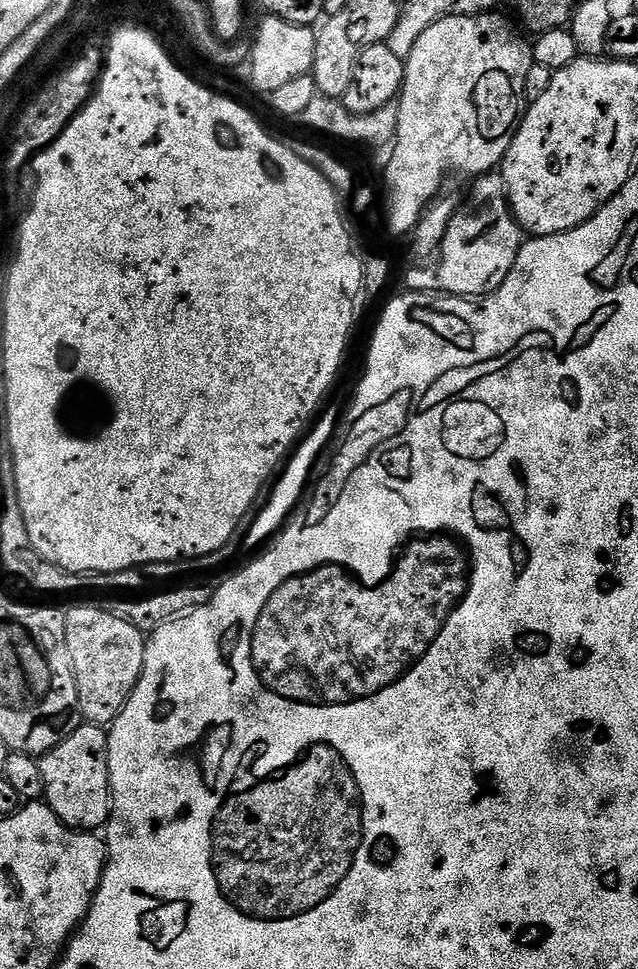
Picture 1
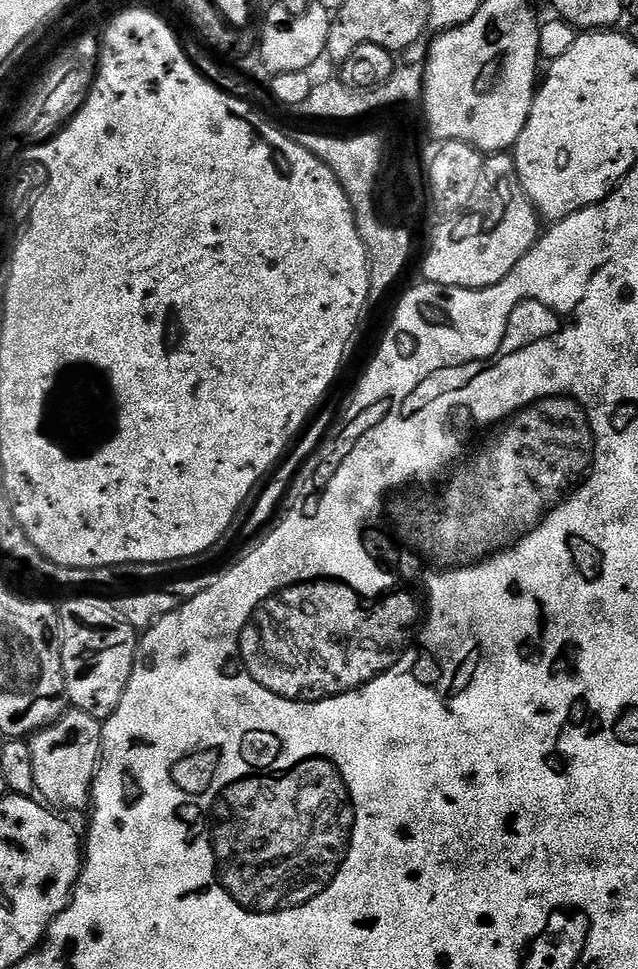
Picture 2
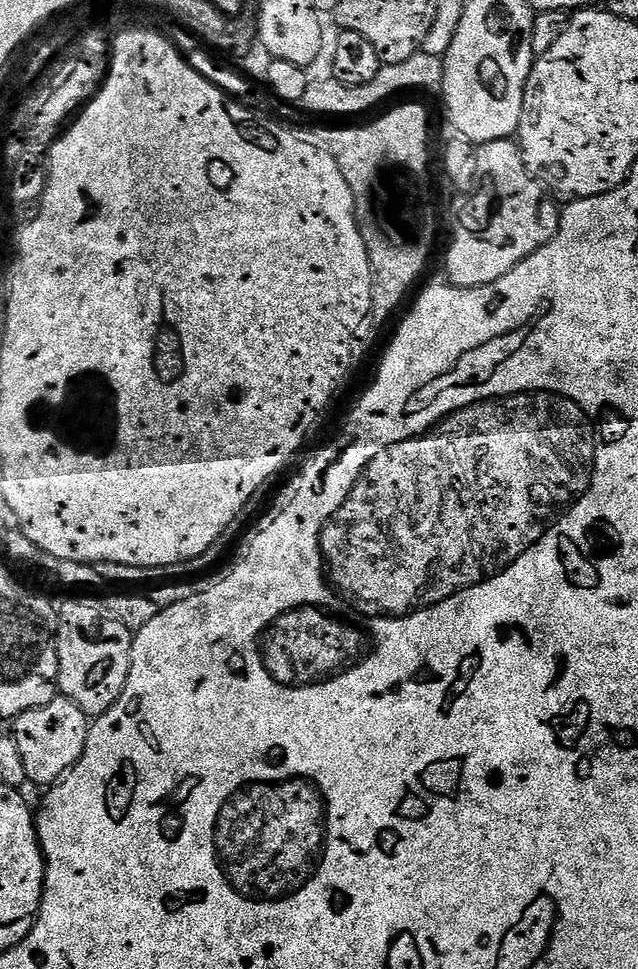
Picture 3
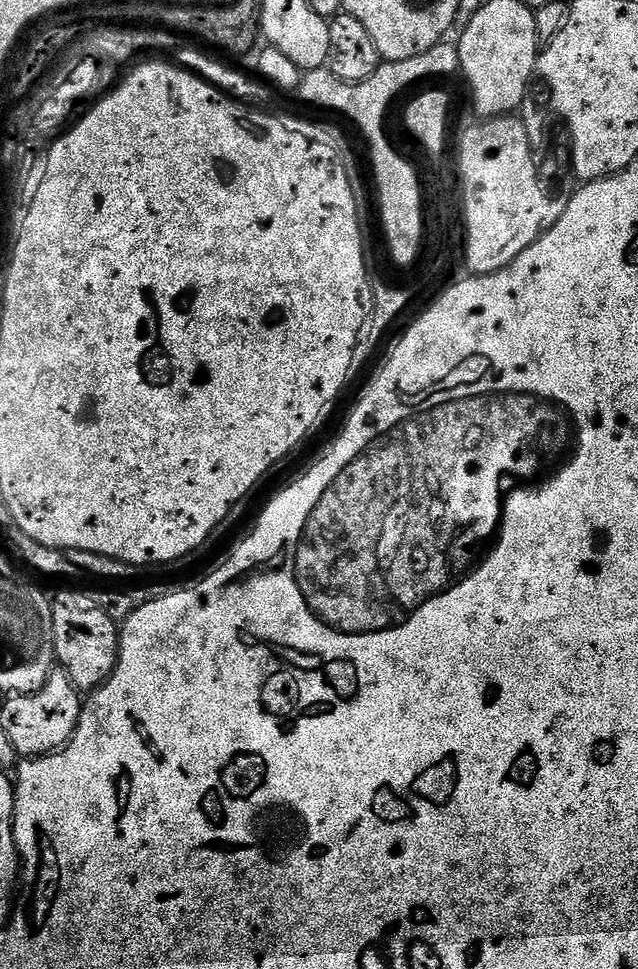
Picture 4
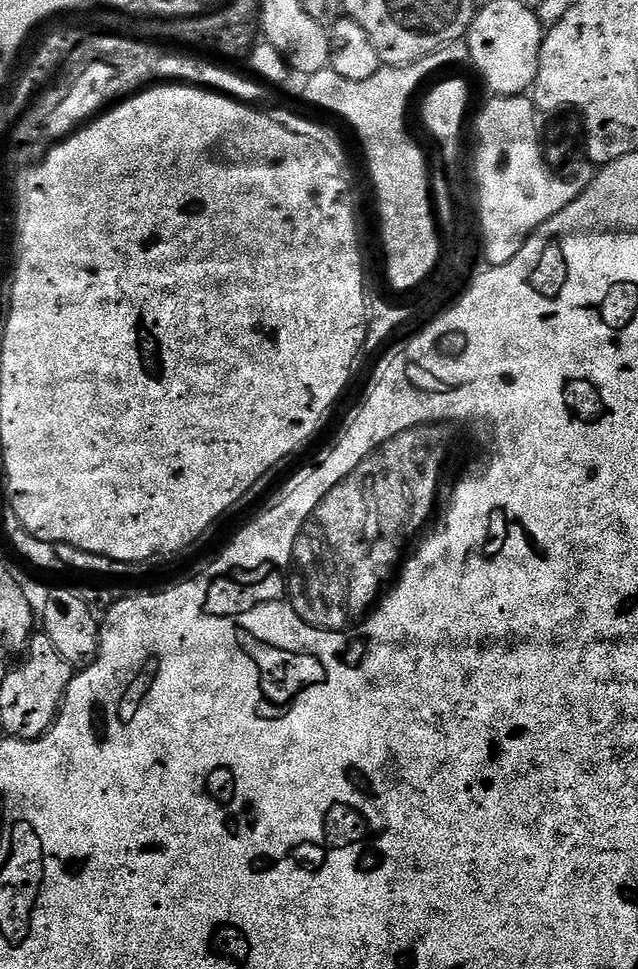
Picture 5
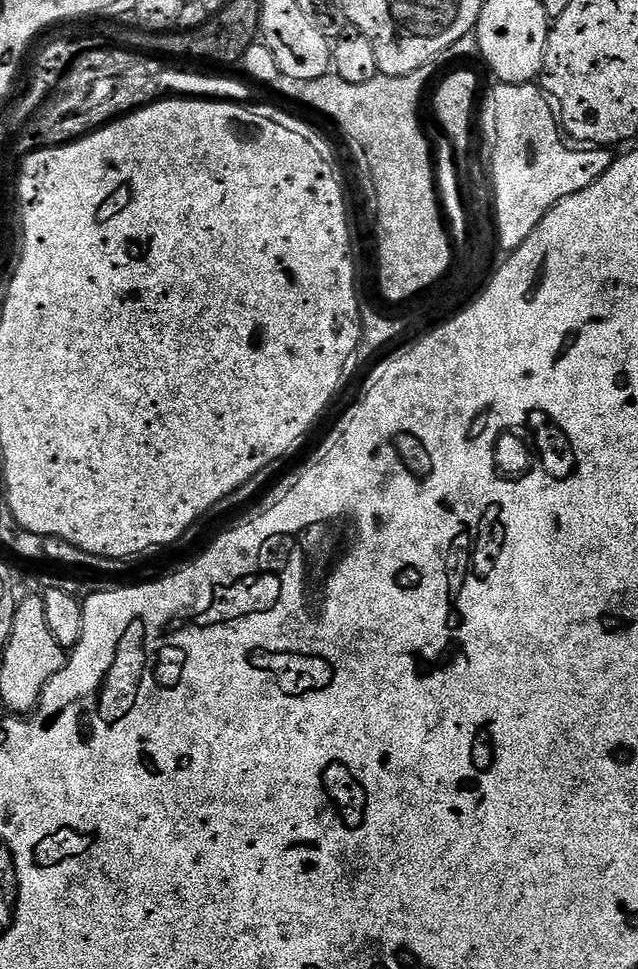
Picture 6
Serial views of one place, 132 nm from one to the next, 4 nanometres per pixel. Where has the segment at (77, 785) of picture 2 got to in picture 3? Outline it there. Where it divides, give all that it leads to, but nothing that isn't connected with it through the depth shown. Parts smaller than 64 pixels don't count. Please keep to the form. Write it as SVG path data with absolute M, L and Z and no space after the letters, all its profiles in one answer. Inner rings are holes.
M60 694L46 706L26 710L11 721L10 734L18 742L22 763L26 766L28 784L51 786L63 781L73 766L82 758L88 741L90 717L67 696Z

